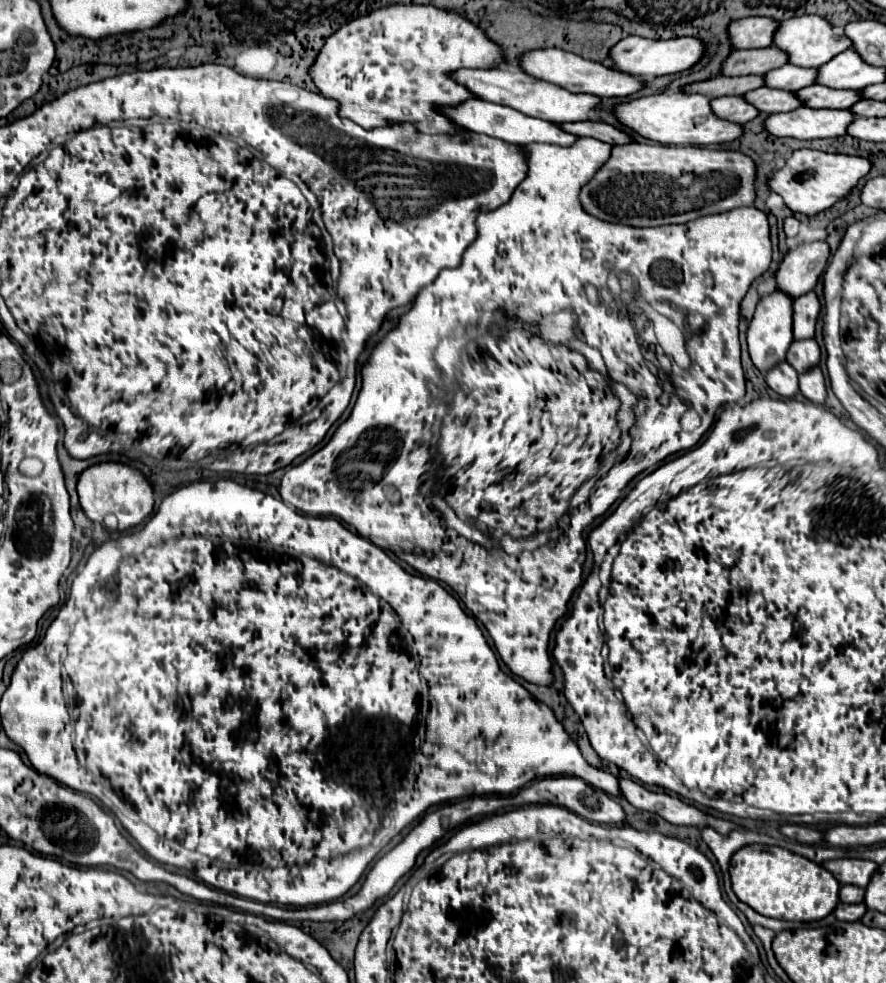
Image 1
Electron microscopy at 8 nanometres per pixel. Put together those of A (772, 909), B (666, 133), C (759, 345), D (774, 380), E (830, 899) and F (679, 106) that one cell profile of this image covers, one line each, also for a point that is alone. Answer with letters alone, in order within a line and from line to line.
A E
B F
C
D

